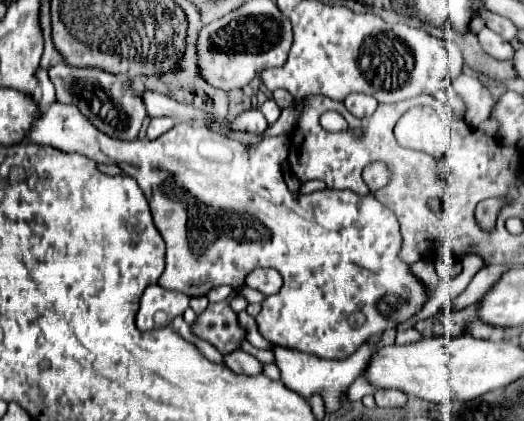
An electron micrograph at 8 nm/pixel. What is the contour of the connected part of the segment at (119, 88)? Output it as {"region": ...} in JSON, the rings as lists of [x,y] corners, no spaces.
{"region":[[[65,62],[49,68],[49,80],[55,86],[57,102],[75,104],[89,118],[89,122],[103,134],[113,136],[117,140],[137,138],[137,134],[143,126],[143,120],[147,116],[147,110],[141,100],[141,92],[137,92],[129,80],[123,80],[121,76],[91,68],[91,66],[75,68]]]}

